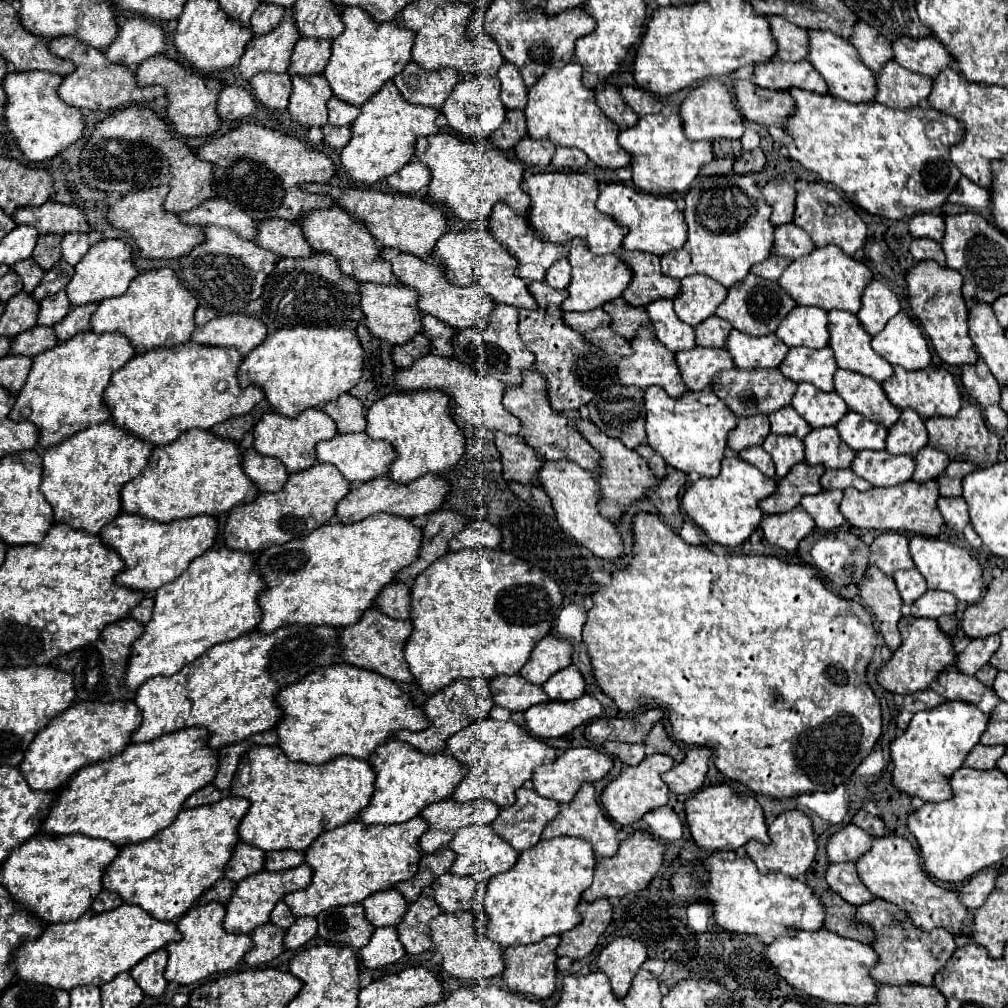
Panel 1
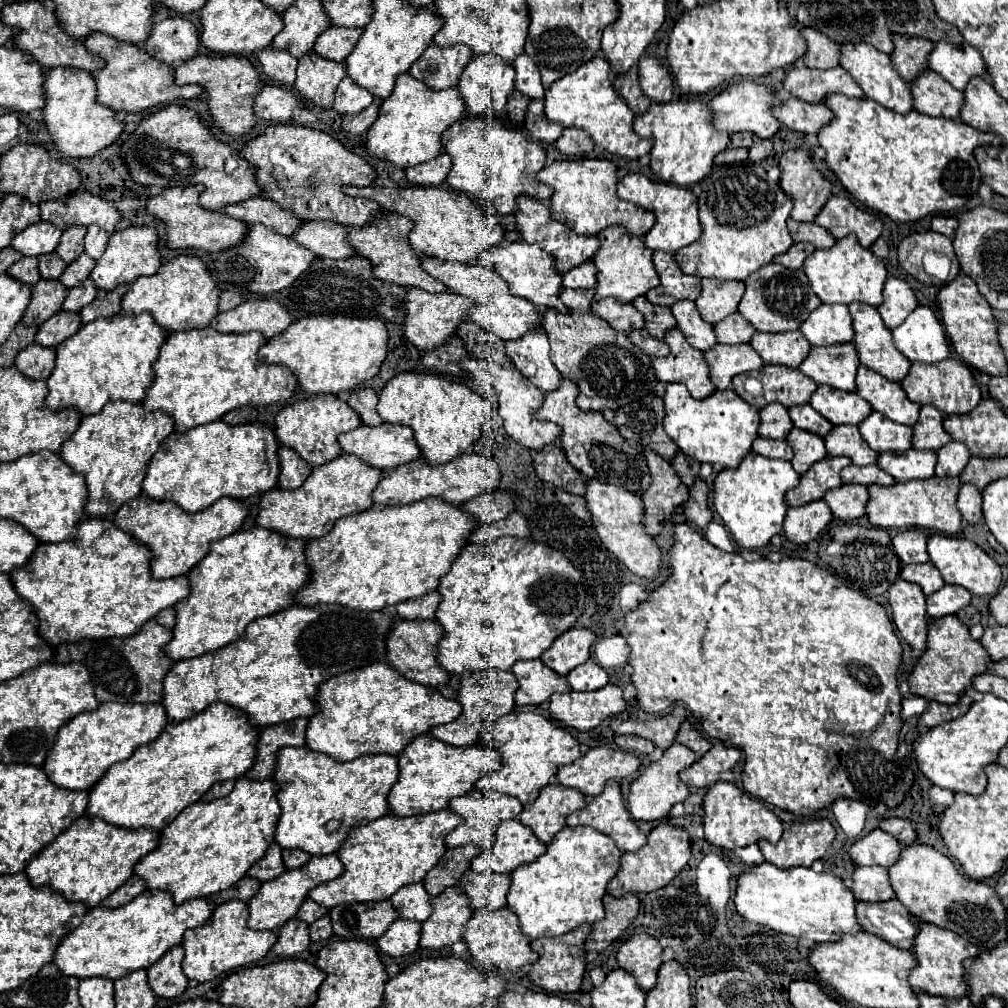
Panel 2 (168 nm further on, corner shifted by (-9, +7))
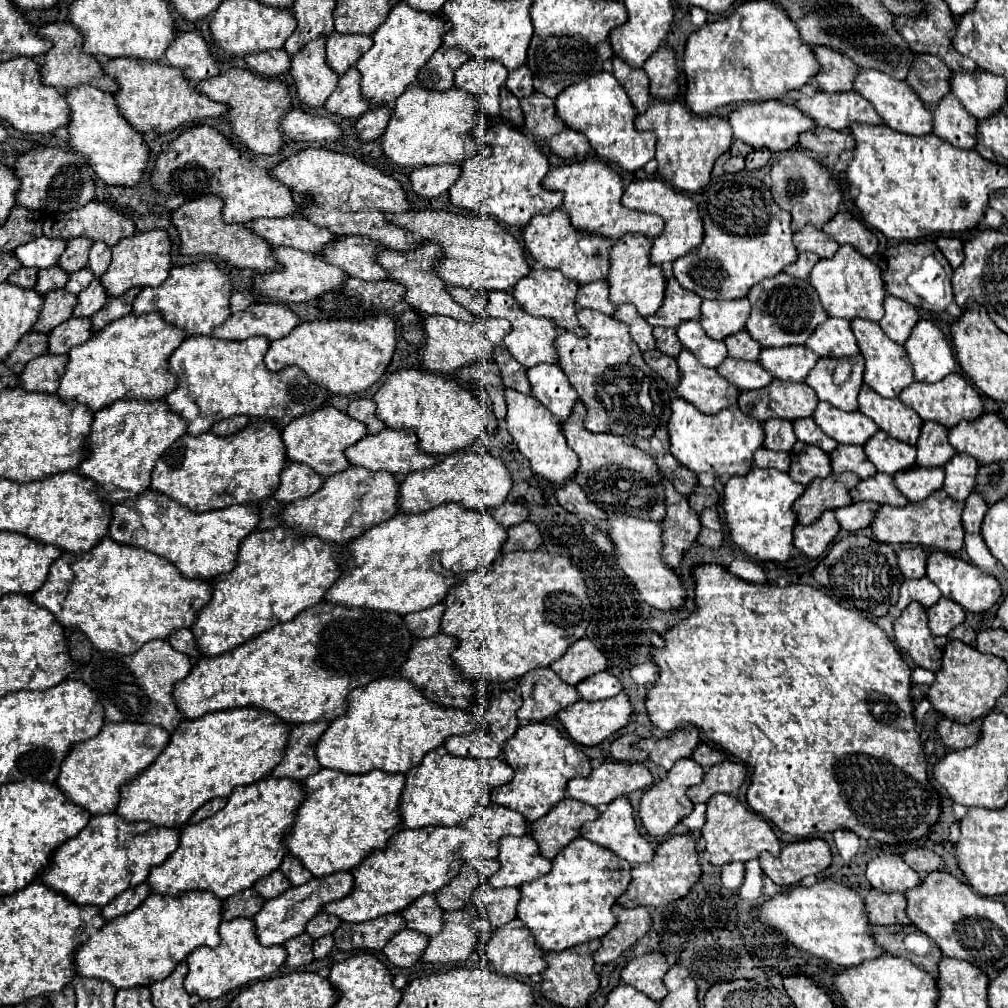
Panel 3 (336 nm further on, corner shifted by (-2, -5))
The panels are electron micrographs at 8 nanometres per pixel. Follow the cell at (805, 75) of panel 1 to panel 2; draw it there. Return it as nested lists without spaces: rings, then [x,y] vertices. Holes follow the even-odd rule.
[[[794,64],[786,68],[786,78],[782,88],[806,102],[820,102],[826,94],[844,94],[852,98],[862,98],[862,90],[852,80],[844,68],[828,68],[828,70],[814,70],[806,68],[804,64]]]

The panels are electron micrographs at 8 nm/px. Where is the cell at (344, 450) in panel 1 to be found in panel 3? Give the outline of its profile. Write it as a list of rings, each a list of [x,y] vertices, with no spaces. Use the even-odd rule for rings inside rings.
[[[385,428],[379,434],[365,436],[357,444],[353,444],[349,452],[345,452],[345,456],[355,466],[365,466],[367,470],[377,470],[377,472],[385,470],[391,474],[409,474],[413,470],[423,470],[437,464],[437,458],[433,454],[419,450],[417,434],[413,430],[391,430],[391,428]]]

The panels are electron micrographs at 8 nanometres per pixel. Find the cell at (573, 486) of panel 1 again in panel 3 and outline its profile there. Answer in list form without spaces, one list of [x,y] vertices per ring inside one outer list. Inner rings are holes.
[[[609,514],[611,532],[607,534],[617,550],[617,564],[619,568],[631,578],[635,588],[639,590],[641,598],[659,610],[677,610],[685,606],[685,588],[679,580],[679,576],[663,564],[661,550],[663,550],[663,538],[661,538],[661,524],[647,522],[647,520],[635,520],[631,516],[623,514]]]

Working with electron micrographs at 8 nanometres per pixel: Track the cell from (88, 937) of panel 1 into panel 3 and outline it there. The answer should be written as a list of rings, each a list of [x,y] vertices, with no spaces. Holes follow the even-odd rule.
[[[189,890],[179,896],[151,894],[131,914],[109,920],[97,936],[83,944],[75,954],[75,970],[85,978],[107,980],[115,988],[151,986],[167,978],[195,948],[215,948],[221,944],[221,910],[223,900],[211,892]]]

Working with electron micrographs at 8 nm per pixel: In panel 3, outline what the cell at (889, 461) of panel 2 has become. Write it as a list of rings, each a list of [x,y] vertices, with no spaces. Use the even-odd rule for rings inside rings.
[[[911,468],[907,472],[899,472],[893,476],[897,488],[909,502],[923,502],[929,494],[943,488],[945,470],[943,468]]]

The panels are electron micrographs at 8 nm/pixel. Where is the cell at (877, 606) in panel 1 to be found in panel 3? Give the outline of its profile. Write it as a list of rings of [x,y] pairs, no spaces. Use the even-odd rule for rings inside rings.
[[[911,602],[895,620],[895,638],[899,648],[907,650],[913,662],[925,670],[941,668],[943,652],[935,646],[935,636],[927,626],[927,612],[921,604]]]

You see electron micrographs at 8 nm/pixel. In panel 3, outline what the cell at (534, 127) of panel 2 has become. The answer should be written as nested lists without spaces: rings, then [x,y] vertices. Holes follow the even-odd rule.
[[[533,92],[521,100],[521,108],[525,112],[525,128],[535,138],[547,140],[565,128],[565,122],[555,112],[555,100],[547,98],[545,94]]]

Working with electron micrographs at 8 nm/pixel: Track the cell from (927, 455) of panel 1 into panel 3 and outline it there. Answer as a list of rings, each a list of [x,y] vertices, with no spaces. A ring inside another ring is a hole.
[[[955,454],[953,460],[945,466],[945,484],[943,490],[955,500],[967,500],[975,488],[979,472],[979,462],[969,454]]]

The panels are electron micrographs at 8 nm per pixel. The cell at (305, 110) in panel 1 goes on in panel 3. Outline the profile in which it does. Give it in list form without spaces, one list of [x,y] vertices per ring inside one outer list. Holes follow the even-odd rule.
[[[327,36],[311,40],[291,60],[291,74],[295,78],[297,96],[301,102],[313,108],[323,106],[339,82],[339,74],[331,70],[325,60],[325,42]]]

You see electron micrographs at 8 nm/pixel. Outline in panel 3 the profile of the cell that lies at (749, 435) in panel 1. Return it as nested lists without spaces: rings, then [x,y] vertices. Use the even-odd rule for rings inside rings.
[[[767,420],[763,424],[765,428],[765,448],[769,450],[791,450],[797,442],[797,436],[793,432],[793,424],[789,420]]]

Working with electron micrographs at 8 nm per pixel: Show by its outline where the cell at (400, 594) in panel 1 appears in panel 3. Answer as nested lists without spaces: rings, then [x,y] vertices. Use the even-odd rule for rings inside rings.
[[[435,604],[427,610],[421,612],[411,612],[405,616],[407,626],[411,628],[411,632],[415,632],[417,638],[429,638],[435,636],[437,632],[441,632],[441,616],[445,612],[445,604]]]

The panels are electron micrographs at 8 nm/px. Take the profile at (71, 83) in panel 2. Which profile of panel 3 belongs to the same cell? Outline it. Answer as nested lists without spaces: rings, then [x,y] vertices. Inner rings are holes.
[[[79,86],[67,92],[67,102],[71,106],[71,124],[67,128],[71,148],[91,160],[95,174],[105,184],[135,188],[149,168],[151,150],[143,136],[121,116],[113,94],[101,92],[93,86]]]

